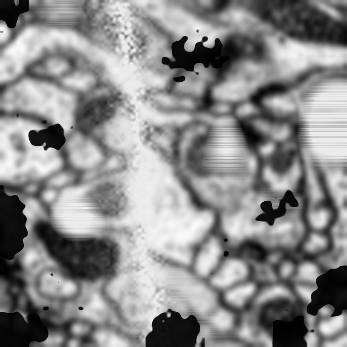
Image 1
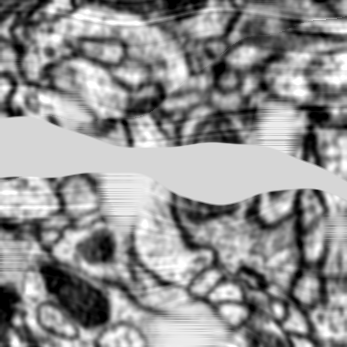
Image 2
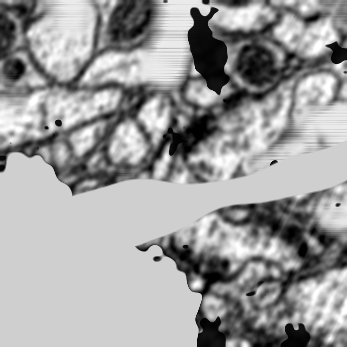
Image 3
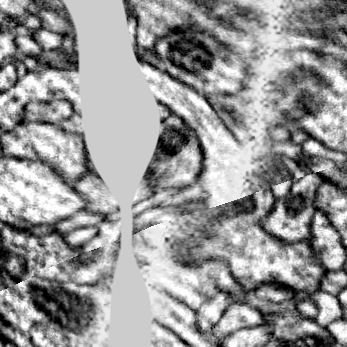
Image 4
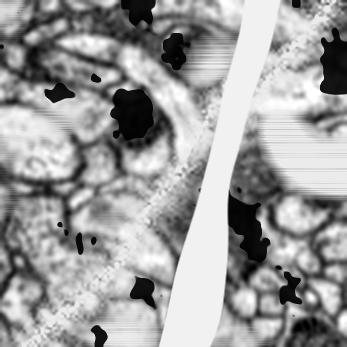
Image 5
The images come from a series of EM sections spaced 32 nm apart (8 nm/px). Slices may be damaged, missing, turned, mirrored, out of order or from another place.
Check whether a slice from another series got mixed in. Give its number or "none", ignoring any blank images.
3

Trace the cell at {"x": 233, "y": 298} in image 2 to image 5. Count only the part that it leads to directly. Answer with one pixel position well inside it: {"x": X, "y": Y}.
{"x": 273, "y": 304}

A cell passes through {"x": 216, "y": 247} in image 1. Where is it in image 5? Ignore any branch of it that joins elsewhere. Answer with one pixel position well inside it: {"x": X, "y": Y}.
{"x": 245, "y": 301}

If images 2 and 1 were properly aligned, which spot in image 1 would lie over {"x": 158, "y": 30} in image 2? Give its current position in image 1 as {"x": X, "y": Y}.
{"x": 104, "y": 50}

